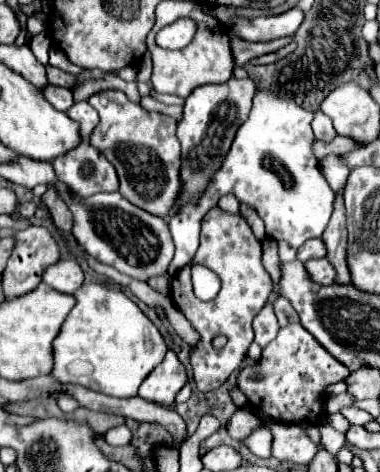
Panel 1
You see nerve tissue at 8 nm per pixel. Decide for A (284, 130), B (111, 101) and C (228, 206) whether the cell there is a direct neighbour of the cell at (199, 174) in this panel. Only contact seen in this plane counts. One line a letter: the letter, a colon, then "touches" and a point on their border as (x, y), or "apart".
A: touches (227, 153)
B: touches (180, 161)
C: apart

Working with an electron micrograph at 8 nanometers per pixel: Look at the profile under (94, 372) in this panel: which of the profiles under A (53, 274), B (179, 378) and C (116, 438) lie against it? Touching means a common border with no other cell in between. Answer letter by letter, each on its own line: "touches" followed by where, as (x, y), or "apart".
A: touches (78, 287)
B: touches (151, 371)
C: apart

